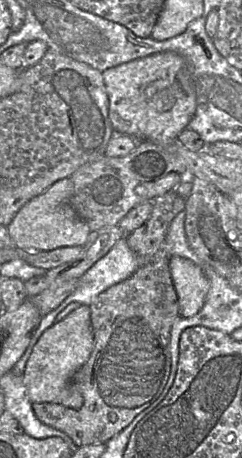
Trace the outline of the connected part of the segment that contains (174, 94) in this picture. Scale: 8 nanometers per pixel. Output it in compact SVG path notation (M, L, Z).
M171 51L138 58L102 72L115 133L140 141L168 144L177 140L196 112L194 82L186 60Z

